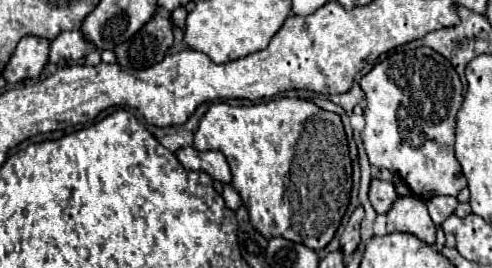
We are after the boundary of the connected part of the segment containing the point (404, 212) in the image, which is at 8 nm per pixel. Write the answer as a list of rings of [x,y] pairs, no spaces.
[[[416,195],[400,197],[392,205],[386,217],[388,217],[388,233],[402,231],[402,233],[416,235],[428,245],[436,243],[436,225],[428,215],[426,201],[422,197]]]

